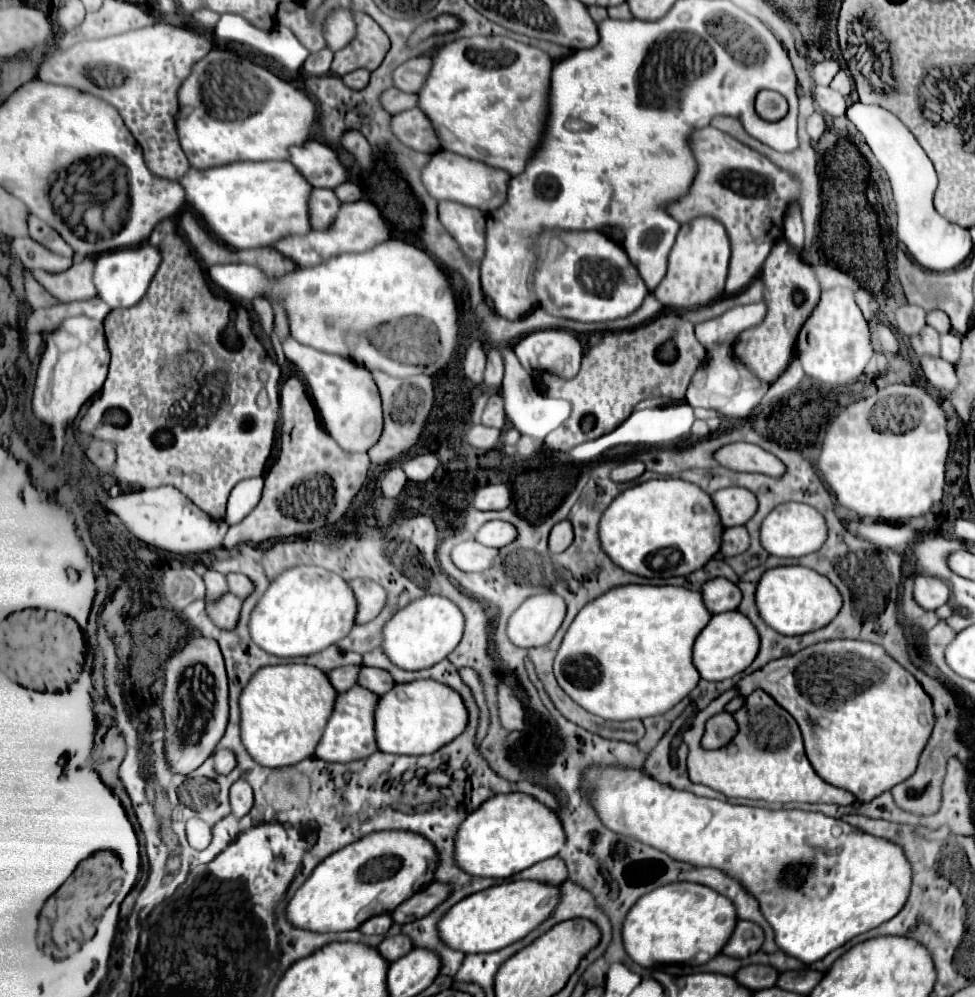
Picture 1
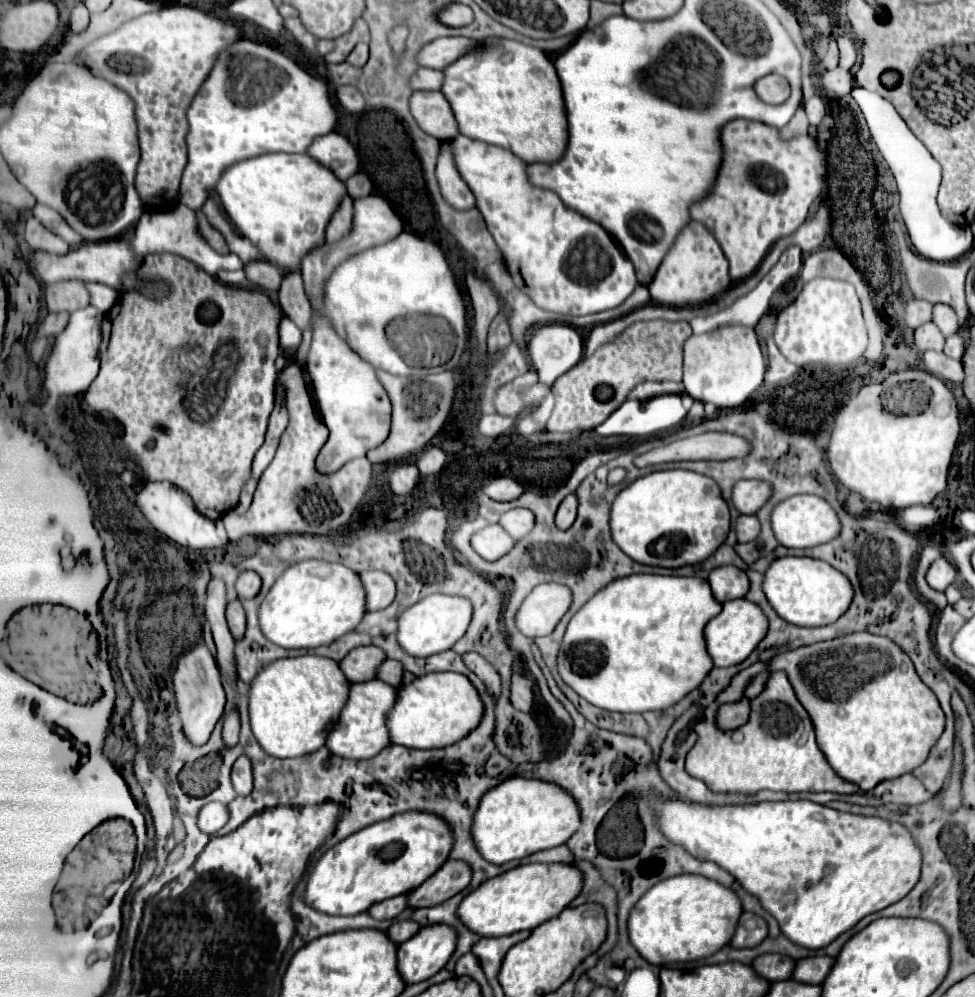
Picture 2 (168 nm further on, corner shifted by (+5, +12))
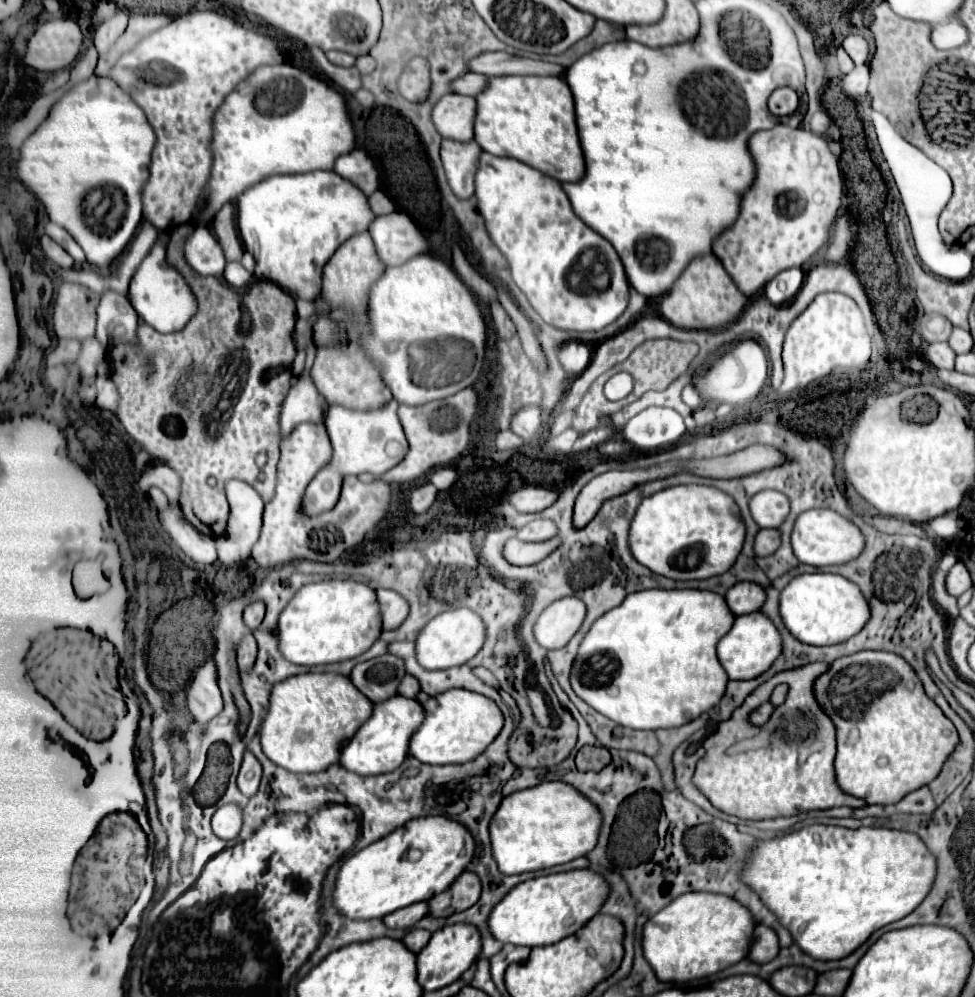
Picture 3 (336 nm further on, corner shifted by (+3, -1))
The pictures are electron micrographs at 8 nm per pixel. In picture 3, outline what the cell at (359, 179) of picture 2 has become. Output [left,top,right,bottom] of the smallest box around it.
[368,191,394,215]

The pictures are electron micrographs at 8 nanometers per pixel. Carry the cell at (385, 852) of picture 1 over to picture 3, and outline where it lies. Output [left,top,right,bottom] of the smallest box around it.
[334,817,474,919]

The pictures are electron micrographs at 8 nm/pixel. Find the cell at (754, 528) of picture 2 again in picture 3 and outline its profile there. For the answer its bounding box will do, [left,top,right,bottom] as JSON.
[754,529,780,557]

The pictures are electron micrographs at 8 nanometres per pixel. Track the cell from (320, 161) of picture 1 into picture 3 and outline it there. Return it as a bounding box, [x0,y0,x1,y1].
[334,149,380,195]

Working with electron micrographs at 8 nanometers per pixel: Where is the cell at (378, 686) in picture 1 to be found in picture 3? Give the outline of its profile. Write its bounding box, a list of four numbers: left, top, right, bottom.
[398,675,420,699]

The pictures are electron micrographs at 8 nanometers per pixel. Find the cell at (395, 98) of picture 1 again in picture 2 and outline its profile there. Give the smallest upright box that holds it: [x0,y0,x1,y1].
[410,68,442,90]

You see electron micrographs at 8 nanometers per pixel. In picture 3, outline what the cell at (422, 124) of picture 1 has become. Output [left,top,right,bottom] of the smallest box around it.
[432,93,476,141]

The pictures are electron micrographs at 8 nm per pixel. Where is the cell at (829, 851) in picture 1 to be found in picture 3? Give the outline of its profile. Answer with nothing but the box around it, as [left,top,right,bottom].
[742,825,934,961]

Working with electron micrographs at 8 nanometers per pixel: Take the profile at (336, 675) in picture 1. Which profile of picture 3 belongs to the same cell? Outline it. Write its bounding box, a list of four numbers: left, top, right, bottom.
[352,655,406,701]

